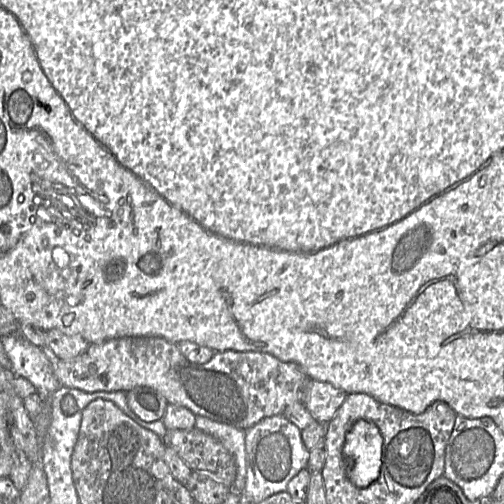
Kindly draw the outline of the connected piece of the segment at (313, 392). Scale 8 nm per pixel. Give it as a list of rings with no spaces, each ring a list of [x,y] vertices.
[[[307,379],[301,393],[301,403],[321,424],[327,424],[346,399],[347,393],[328,382]]]

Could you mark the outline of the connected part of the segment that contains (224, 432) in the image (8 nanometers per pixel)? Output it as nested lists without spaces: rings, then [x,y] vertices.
[[[200,415],[195,416],[195,421],[196,428],[219,440],[233,456],[236,464],[236,479],[233,490],[234,492],[243,493],[246,480],[246,430]]]

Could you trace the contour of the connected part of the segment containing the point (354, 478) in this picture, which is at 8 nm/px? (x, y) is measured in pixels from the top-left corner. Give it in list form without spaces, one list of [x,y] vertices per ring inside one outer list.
[[[360,419],[347,432],[342,451],[349,465],[348,478],[356,487],[367,487],[379,476],[382,446],[383,438],[377,426],[371,421]]]

